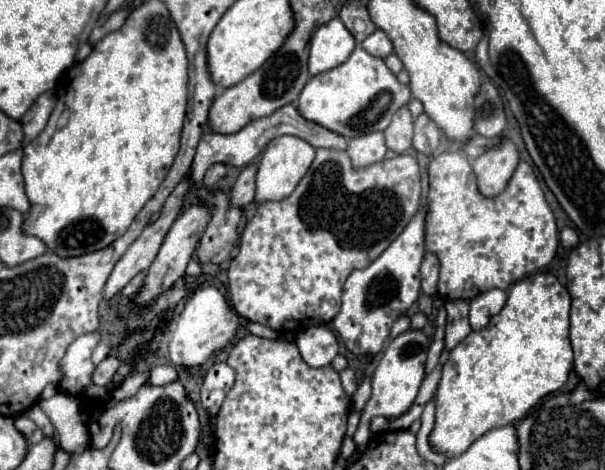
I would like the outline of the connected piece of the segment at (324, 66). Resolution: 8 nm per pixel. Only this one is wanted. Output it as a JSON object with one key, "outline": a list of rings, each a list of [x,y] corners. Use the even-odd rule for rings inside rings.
{"outline":[[[339,17],[321,25],[313,33],[309,45],[309,77],[315,77],[323,71],[341,65],[343,61],[347,61],[353,49],[355,49],[355,39],[345,29]]]}

